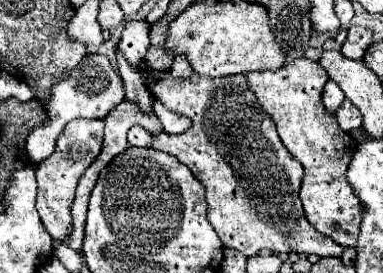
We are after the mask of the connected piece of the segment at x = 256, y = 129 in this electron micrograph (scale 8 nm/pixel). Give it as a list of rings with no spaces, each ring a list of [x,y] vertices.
[[[144,19],[126,23],[118,47],[126,59],[138,67],[152,97],[166,109],[192,119],[192,127],[186,133],[160,133],[154,149],[178,157],[178,161],[204,183],[208,221],[224,245],[246,257],[258,251],[306,253],[318,257],[342,255],[342,245],[330,241],[330,237],[318,233],[306,221],[298,197],[304,169],[282,145],[276,125],[256,103],[244,75],[210,79],[196,73],[190,79],[174,79],[170,73],[150,71],[150,67],[144,65],[144,53],[150,47],[149,24]]]

